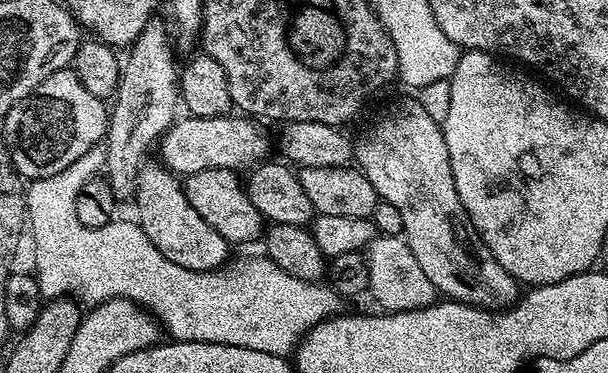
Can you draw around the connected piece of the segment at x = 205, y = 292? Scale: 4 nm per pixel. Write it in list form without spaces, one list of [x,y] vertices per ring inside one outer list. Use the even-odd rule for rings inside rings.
[[[104,141],[92,146],[78,161],[66,165],[62,173],[54,177],[42,177],[27,184],[24,197],[27,207],[27,218],[36,226],[32,239],[36,242],[36,269],[34,276],[39,283],[39,293],[45,300],[75,297],[81,304],[95,305],[111,299],[129,299],[147,309],[152,318],[168,331],[173,340],[185,343],[217,343],[218,345],[238,345],[242,349],[258,349],[258,353],[274,353],[285,357],[295,352],[300,340],[308,330],[317,327],[325,319],[341,314],[342,300],[332,292],[332,288],[319,282],[302,281],[290,277],[286,269],[278,269],[267,257],[244,259],[241,263],[233,262],[215,271],[191,271],[166,261],[158,249],[142,233],[139,222],[120,223],[113,221],[102,228],[87,228],[78,221],[75,202],[79,191],[90,177],[96,177],[107,165],[107,145]]]

